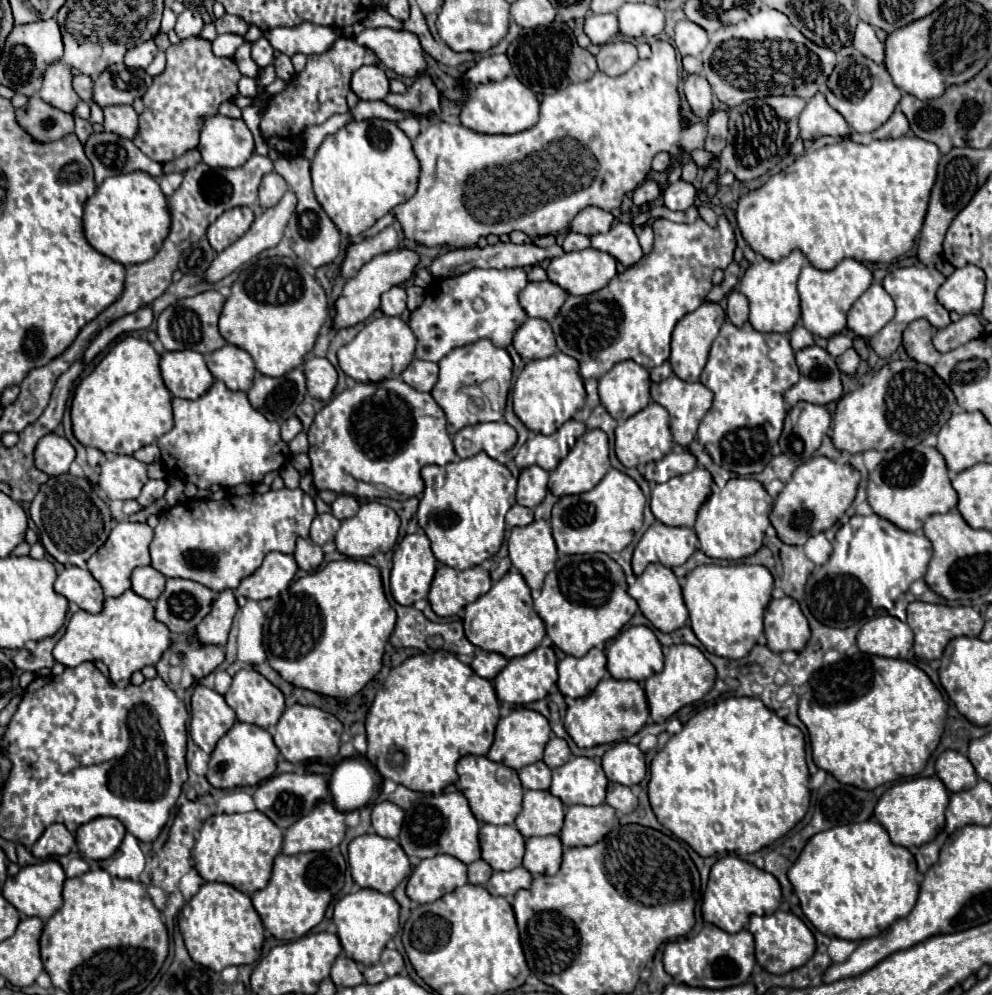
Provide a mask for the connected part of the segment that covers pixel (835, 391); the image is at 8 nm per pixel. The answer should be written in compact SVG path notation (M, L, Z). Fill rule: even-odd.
M808 346L796 352L796 362L800 370L800 380L786 390L784 400L788 406L796 402L828 404L842 396L840 370L834 358L820 346Z

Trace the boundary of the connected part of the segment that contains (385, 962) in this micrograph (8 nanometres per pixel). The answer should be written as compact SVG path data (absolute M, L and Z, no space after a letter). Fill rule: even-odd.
M384 948L382 952L382 958L380 958L380 966L384 968L386 976L396 976L404 970L404 958L398 950L392 950L392 948Z

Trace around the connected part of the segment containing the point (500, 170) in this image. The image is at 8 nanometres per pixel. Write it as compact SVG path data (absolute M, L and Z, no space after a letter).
M656 40L652 56L638 60L620 76L596 72L590 80L570 84L568 88L548 94L540 102L540 120L518 134L480 134L462 124L432 122L414 140L414 152L420 160L420 182L416 194L398 204L394 214L408 240L424 246L456 246L466 248L478 242L480 236L502 236L512 230L522 230L530 238L546 236L566 228L572 218L586 206L616 210L622 198L636 190L650 172L654 154L678 154L678 148L704 148L706 124L682 130L678 94L680 64L672 44Z

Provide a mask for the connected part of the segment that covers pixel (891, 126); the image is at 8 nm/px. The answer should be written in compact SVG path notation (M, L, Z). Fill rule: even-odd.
M896 108L896 112L888 118L888 122L882 124L878 130L868 132L868 134L852 132L850 138L852 138L854 142L868 144L868 142L872 142L872 140L882 140L882 138L900 138L900 136L904 136L904 134L908 134L908 118L906 118L906 114L904 114L900 108Z

